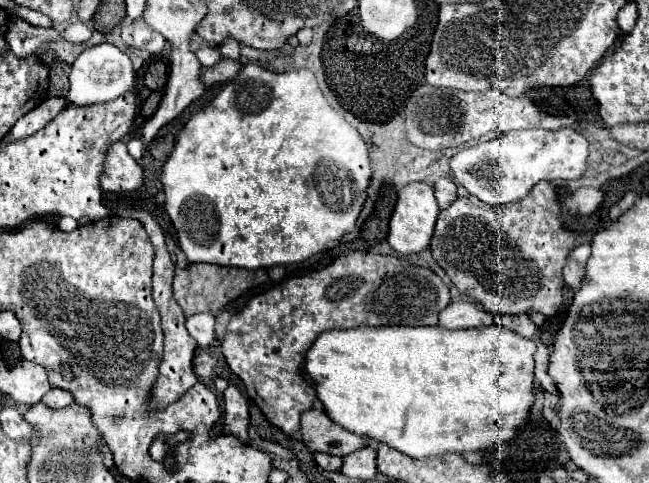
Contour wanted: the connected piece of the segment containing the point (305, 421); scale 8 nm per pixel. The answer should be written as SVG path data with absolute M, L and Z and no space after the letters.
M309 409L301 415L301 433L303 443L309 449L341 457L355 453L359 447L375 445L371 439L349 433L347 429L341 429L339 423L331 423L323 409Z

